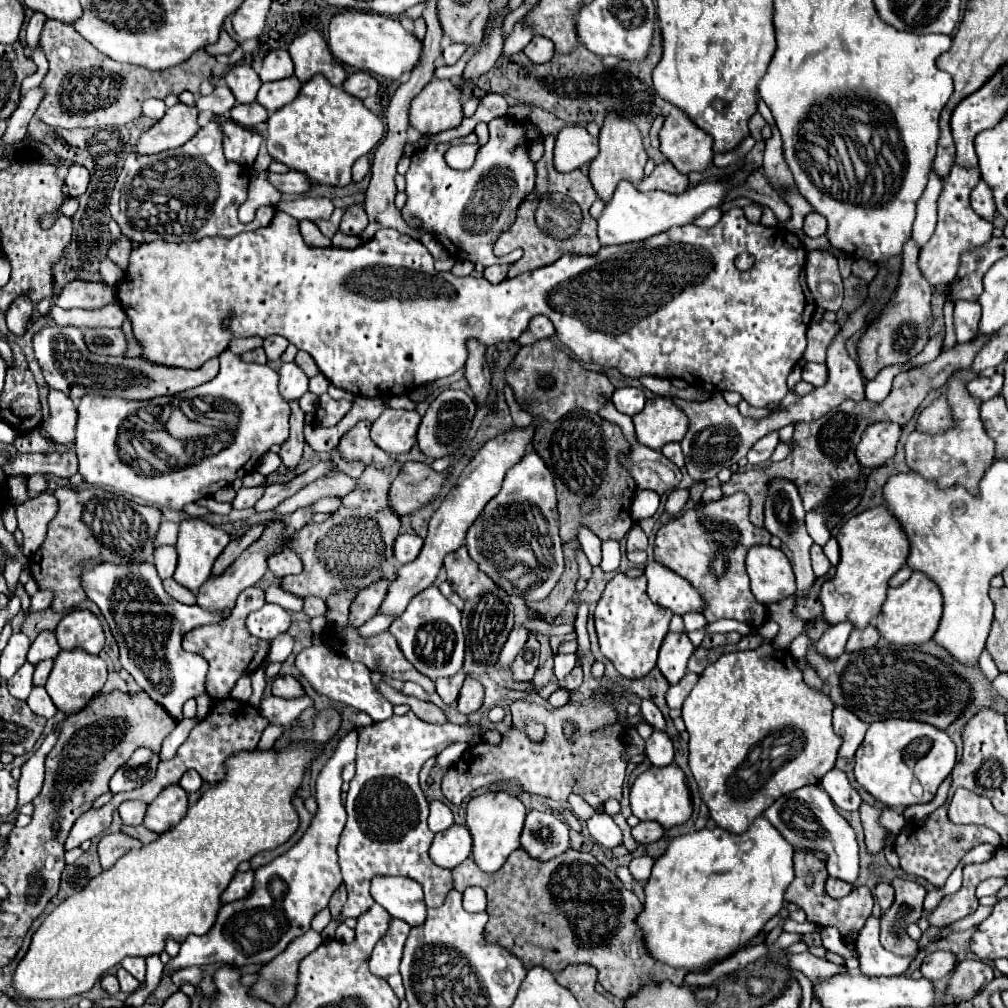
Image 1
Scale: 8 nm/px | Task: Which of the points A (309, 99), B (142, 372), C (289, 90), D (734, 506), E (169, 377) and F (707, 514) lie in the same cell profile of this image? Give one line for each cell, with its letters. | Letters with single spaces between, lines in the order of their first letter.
A
B E
C
D F

